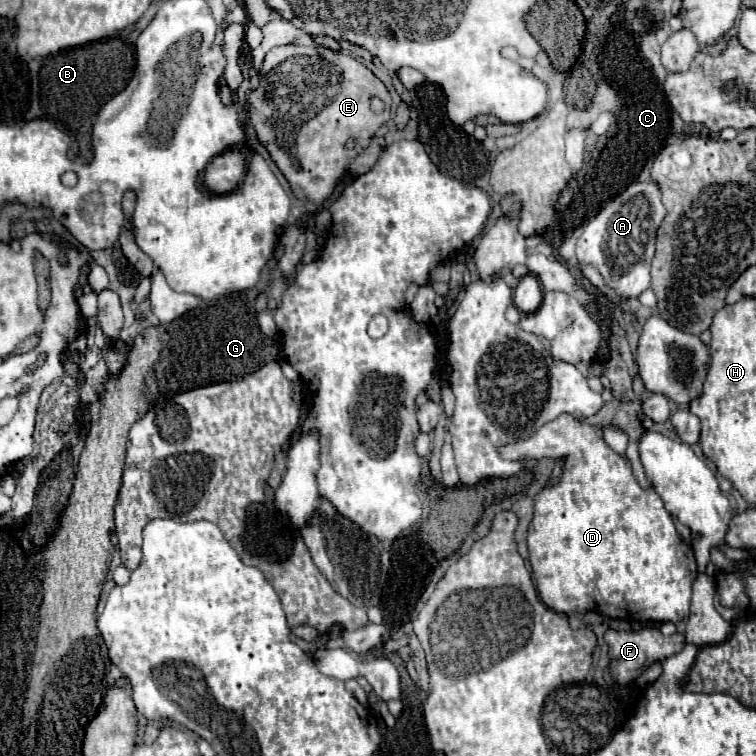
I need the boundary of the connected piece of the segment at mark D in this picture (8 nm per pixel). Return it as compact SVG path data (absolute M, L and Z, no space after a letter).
M563 413L559 415L555 421L549 421L545 423L541 429L537 429L531 437L527 439L521 439L521 441L513 441L513 443L507 443L503 447L499 447L499 455L503 459L509 459L509 461L525 461L525 459L555 459L557 463L559 461L565 461L563 463L563 475L561 479L551 485L551 487L543 487L535 499L533 499L533 519L529 523L529 531L527 531L527 549L529 549L529 563L533 567L533 579L535 579L535 585L537 585L537 591L539 591L539 597L541 601L557 611L557 613L573 613L573 611L597 611L605 617L613 617L613 619L627 619L629 621L640 622L671 622L679 623L681 619L689 617L689 603L691 603L691 587L693 587L693 581L697 577L697 565L695 565L695 555L693 555L693 549L679 537L677 529L675 529L675 523L673 523L673 517L671 513L665 509L665 503L663 499L659 497L659 493L655 491L653 485L649 485L647 489L643 489L635 475L633 475L633 469L631 469L631 463L627 457L621 457L619 453L615 453L607 443L605 439L601 437L601 431L583 421L583 419L577 419L569 413Z

